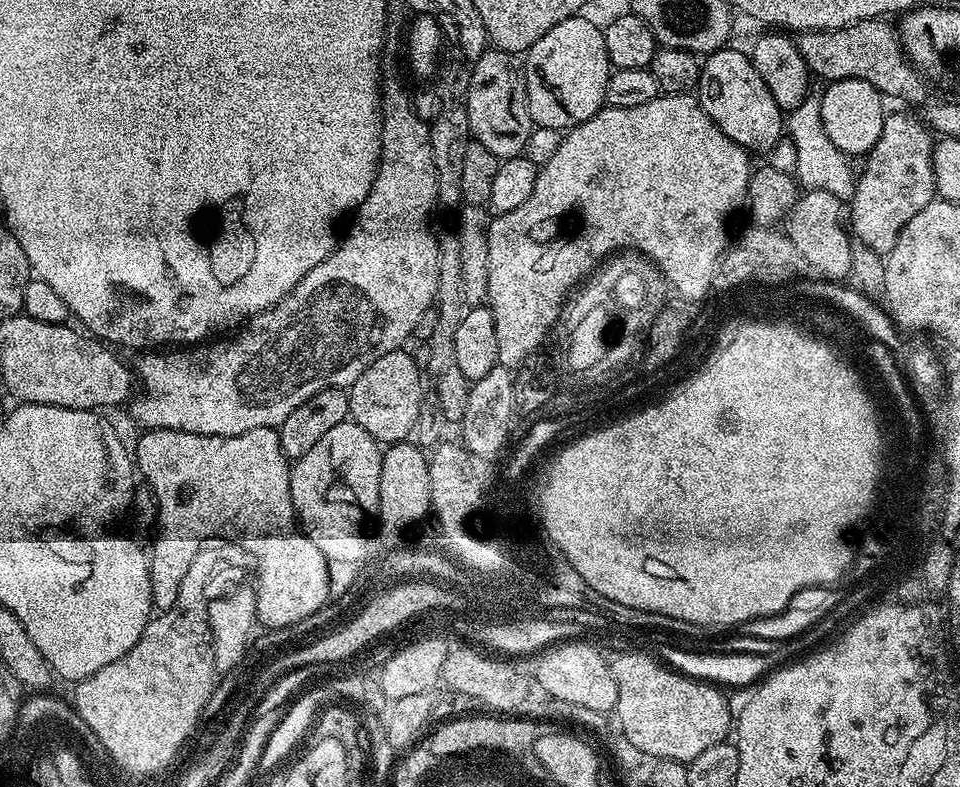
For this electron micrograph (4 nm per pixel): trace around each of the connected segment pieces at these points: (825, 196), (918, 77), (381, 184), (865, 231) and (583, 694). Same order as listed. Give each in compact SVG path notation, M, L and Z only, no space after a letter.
M808 190L796 200L796 205L790 210L786 221L787 234L794 242L794 246L798 246L798 254L802 254L805 265L809 269L812 267L816 271L813 273L825 280L840 280L843 272L847 271L854 257L854 251L852 251L854 240L846 227L845 209L843 212L840 208L843 208L842 202L834 194L828 194L826 190Z
M884 18L863 20L834 30L802 32L795 41L813 77L821 76L824 82L858 78L870 82L870 86L877 88L885 98L901 96L908 104L923 105L929 99L929 81L909 62L900 44L899 31L888 23Z
M385 35L384 55L382 57L382 83L380 86L380 121L382 122L382 138L380 139L380 169L376 172L374 182L370 186L370 194L361 202L356 221L348 228L348 237L341 239L336 248L294 290L290 290L277 304L270 306L264 312L258 312L251 317L239 330L233 331L227 338L216 338L211 342L201 342L195 346L184 346L179 350L148 350L137 364L134 364L134 372L137 377L144 379L144 393L137 395L131 401L132 416L141 424L141 429L169 428L175 432L189 432L190 434L206 434L207 436L237 436L246 434L246 430L258 430L259 428L279 429L282 422L306 398L318 394L318 390L327 388L349 389L360 377L362 370L370 366L382 354L390 354L397 351L415 333L418 326L418 318L426 314L426 310L433 307L436 297L436 287L439 284L439 246L437 233L432 233L432 211L438 208L436 190L436 170L434 157L431 153L431 134L426 133L421 127L419 120L412 116L404 95L400 93L398 84L393 77L392 52L395 52L395 37Z
M904 112L885 115L882 134L874 147L866 153L866 170L858 177L856 192L850 201L850 232L872 254L886 254L898 242L900 231L931 200L937 199L936 175L932 169L934 136L923 119L907 116Z
M564 642L548 648L536 664L535 683L539 687L541 684L553 700L572 702L575 705L586 706L587 709L611 713L618 702L612 665L607 659L604 661L604 656L598 649L582 643Z

